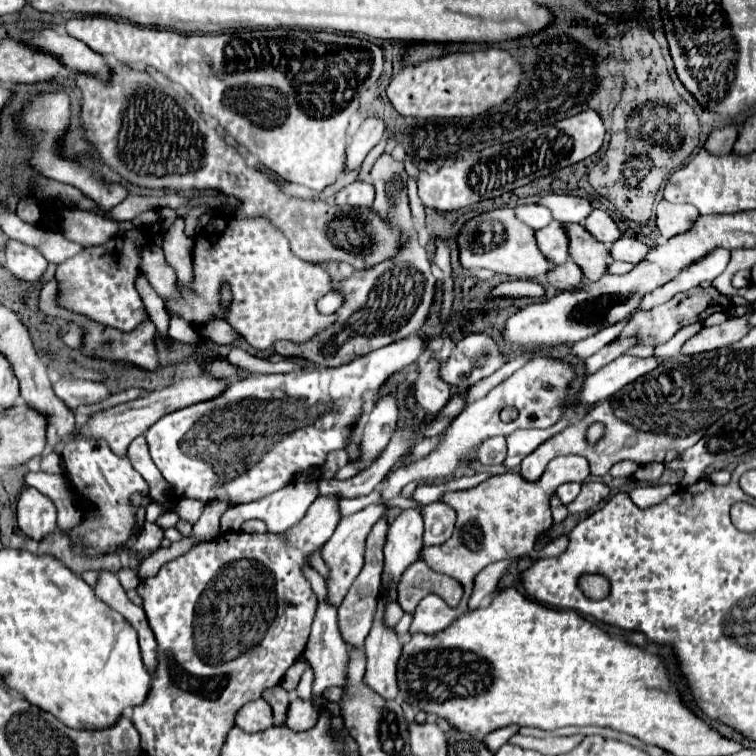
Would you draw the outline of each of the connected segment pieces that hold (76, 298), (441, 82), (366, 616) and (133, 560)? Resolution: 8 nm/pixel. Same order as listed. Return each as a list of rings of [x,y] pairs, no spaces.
[[[125,235],[113,237],[103,245],[85,247],[75,257],[61,263],[55,273],[57,281],[57,305],[87,315],[89,319],[115,327],[119,331],[133,331],[139,323],[149,319],[147,309],[135,289],[135,283],[141,275],[141,251],[143,243],[127,239]]]
[[[487,47],[473,53],[455,51],[443,59],[403,67],[389,83],[387,97],[403,117],[475,117],[515,95],[519,79],[521,63],[501,47]]]
[[[381,519],[379,523],[375,523],[373,531],[367,537],[367,551],[365,551],[365,567],[363,571],[357,575],[357,579],[353,581],[349,593],[345,595],[343,603],[339,605],[339,629],[343,639],[353,645],[353,647],[361,647],[371,623],[373,623],[373,615],[375,615],[375,607],[377,607],[377,595],[379,595],[379,585],[381,585],[381,571],[383,571],[383,545],[385,545],[385,535],[387,535],[387,521]]]
[[[145,521],[145,527],[139,535],[139,541],[131,545],[131,551],[137,553],[135,557],[129,557],[129,567],[131,569],[137,569],[137,565],[143,561],[143,557],[151,555],[153,551],[157,551],[161,547],[161,541],[163,541],[163,529],[159,529],[155,523],[149,523]]]

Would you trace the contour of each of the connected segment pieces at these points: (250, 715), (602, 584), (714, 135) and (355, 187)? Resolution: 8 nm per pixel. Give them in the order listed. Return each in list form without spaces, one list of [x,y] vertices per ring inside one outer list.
[[[257,699],[257,701],[251,701],[249,705],[245,705],[237,713],[235,723],[237,723],[237,727],[241,727],[247,733],[265,731],[273,725],[273,711],[265,699]]]
[[[581,575],[581,589],[589,599],[603,599],[609,595],[609,581],[603,575]]]
[[[731,123],[731,125],[725,125],[721,129],[715,129],[711,131],[705,147],[711,151],[711,153],[717,153],[717,155],[725,155],[733,149],[733,143],[737,141],[737,123]]]
[[[355,181],[341,191],[335,193],[335,203],[337,205],[357,205],[357,207],[369,207],[373,203],[375,191],[369,181]]]

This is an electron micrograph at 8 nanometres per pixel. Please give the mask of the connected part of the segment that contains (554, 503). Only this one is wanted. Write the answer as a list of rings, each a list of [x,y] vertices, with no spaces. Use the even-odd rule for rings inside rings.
[[[556,494],[553,495],[550,501],[550,508],[552,512],[553,523],[561,523],[568,514],[567,508],[561,503]]]

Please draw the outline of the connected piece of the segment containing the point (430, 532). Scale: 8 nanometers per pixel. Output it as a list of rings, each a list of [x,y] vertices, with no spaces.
[[[399,499],[399,503],[411,503],[411,507],[419,507],[423,521],[425,521],[425,537],[423,537],[423,545],[441,545],[445,543],[455,527],[455,511],[451,507],[447,507],[445,503],[431,503],[431,505],[421,505],[417,501],[403,501]]]

